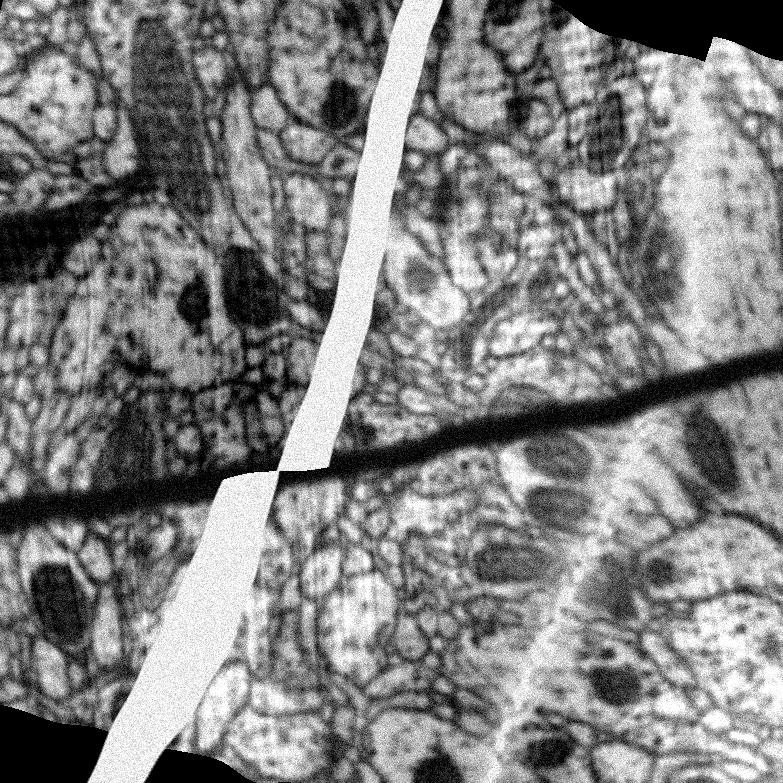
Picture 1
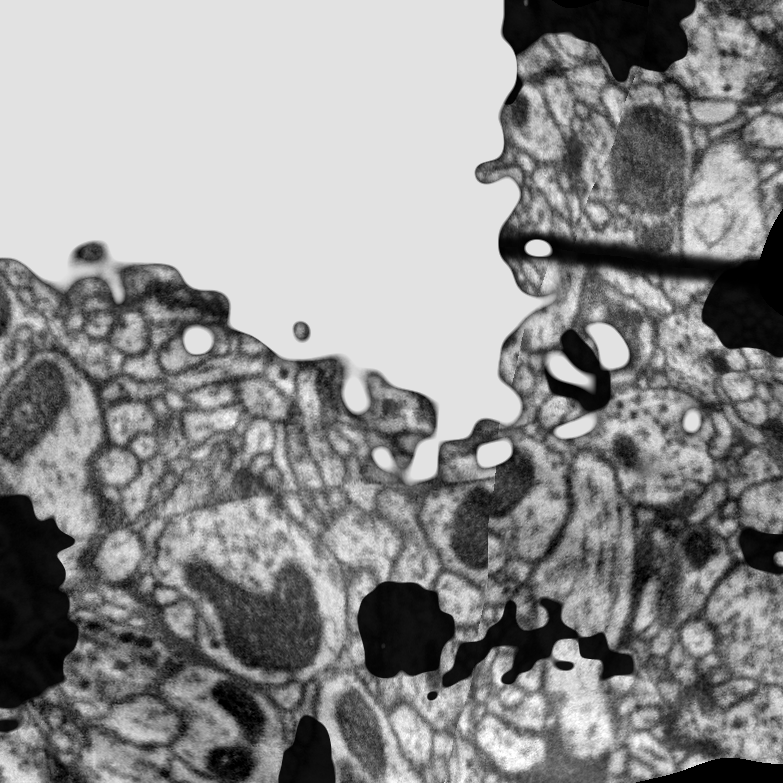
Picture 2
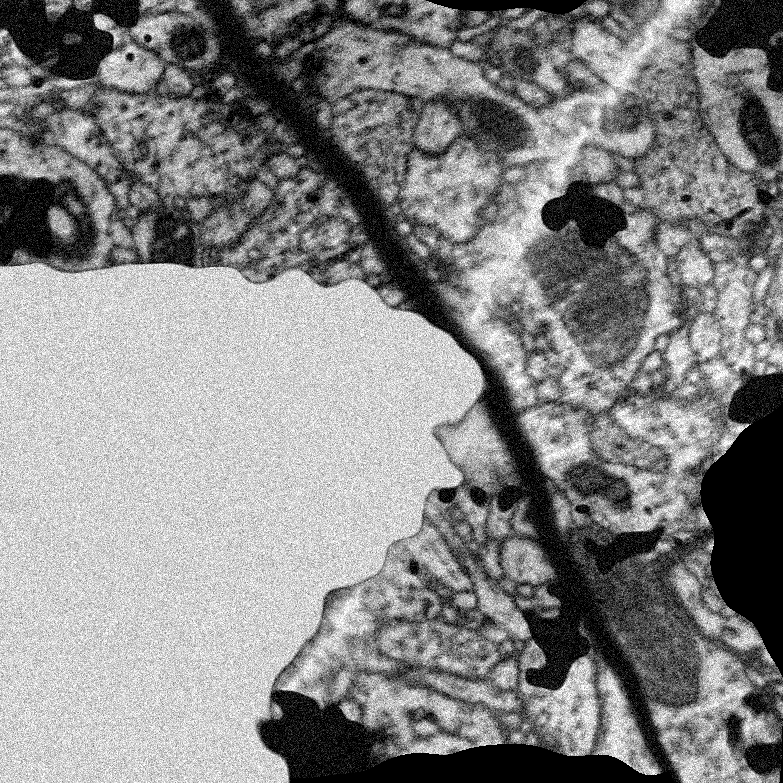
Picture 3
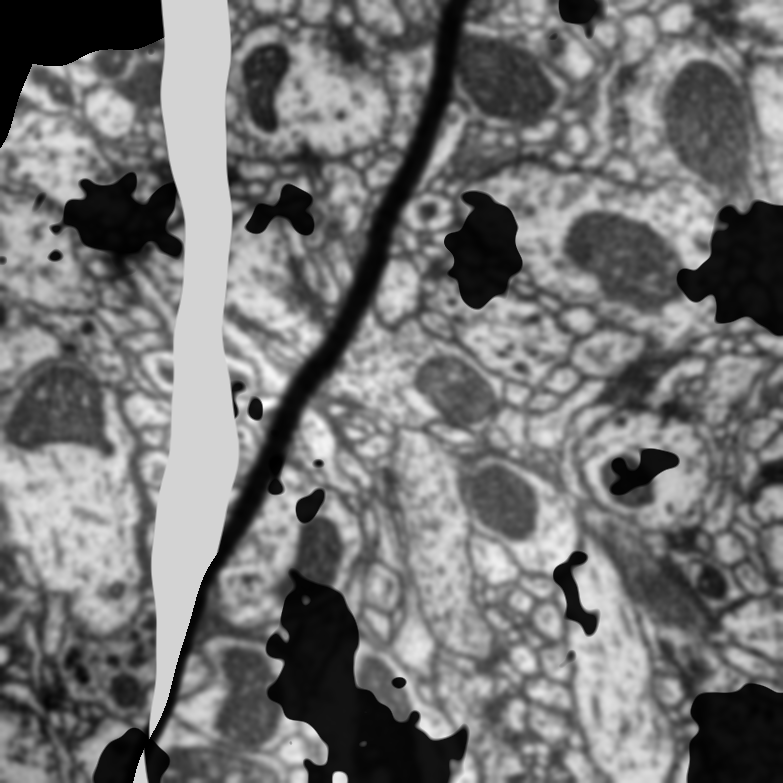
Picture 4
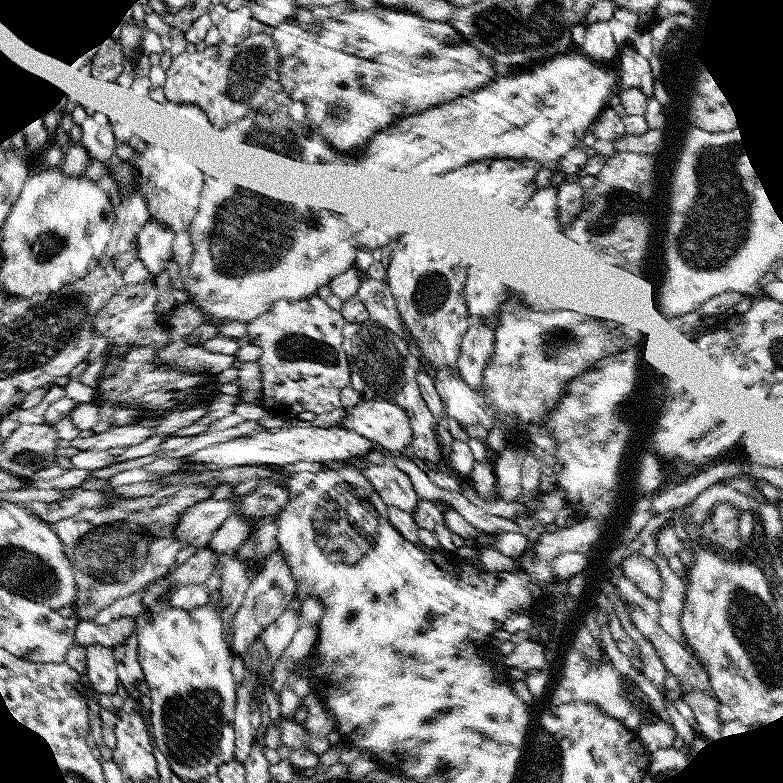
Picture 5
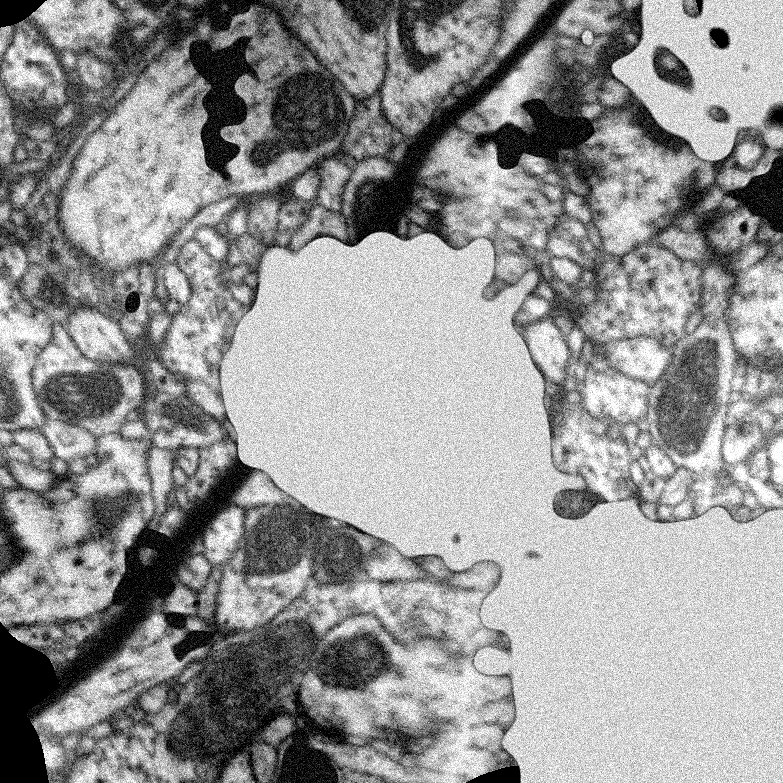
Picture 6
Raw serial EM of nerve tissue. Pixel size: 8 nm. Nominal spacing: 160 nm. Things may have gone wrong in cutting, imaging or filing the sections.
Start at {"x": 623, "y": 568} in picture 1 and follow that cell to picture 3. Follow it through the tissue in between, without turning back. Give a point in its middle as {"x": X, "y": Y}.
{"x": 168, "y": 242}

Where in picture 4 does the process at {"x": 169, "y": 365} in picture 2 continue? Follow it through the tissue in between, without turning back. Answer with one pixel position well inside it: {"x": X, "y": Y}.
{"x": 276, "y": 381}

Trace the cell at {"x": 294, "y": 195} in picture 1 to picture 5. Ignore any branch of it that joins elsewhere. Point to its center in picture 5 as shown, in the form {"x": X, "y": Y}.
{"x": 483, "y": 292}

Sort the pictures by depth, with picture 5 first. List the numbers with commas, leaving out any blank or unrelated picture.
5, 2, 4, 6, 3, 1

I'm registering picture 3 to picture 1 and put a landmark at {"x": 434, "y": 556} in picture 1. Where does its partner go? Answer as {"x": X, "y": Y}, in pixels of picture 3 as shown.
{"x": 318, "y": 239}

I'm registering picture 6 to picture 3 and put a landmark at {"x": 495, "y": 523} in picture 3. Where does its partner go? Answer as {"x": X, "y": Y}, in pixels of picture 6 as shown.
{"x": 253, "y": 508}

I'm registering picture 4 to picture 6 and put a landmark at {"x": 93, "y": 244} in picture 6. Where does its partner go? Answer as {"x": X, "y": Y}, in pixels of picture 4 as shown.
{"x": 125, "y": 655}

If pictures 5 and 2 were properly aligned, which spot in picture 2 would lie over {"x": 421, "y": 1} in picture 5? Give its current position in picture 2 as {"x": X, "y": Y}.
{"x": 710, "y": 512}

